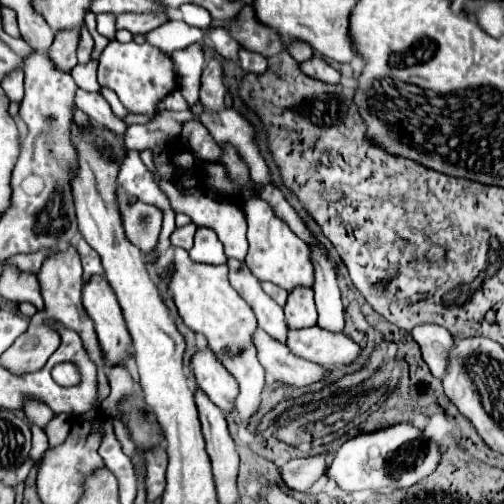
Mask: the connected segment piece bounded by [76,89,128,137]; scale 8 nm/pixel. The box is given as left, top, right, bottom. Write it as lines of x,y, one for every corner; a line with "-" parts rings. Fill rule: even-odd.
84,89
76,91
76,105
78,109
82,109
86,115
90,115
92,121
96,121
98,125
104,125
106,129
110,129
112,133
118,133
118,137
124,137
128,125
116,117
108,105
108,101
100,95
100,93
88,93

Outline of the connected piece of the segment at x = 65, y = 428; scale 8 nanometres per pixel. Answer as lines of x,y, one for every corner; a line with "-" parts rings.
62,413
62,415
56,415
48,425
46,425
46,435
48,435
48,445
50,447
56,447
60,443
64,443
66,435
70,431
70,421
68,421
68,415

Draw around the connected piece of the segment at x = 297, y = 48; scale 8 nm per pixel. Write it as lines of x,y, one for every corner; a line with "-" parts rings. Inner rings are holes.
294,43
288,51
290,51
290,55
294,55
296,61
308,61
314,55
314,51
306,43

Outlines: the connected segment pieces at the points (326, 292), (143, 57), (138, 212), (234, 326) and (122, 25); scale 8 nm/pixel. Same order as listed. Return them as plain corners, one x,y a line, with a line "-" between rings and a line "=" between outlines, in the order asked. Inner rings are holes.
316,243
316,249
312,249
312,261
316,267
314,301
318,309
318,325
332,333
340,333
344,331
344,315
336,281
336,265
330,257
326,257
326,249
320,243
=
114,39
104,47
98,61
100,87
112,89
130,113
154,113
156,103
176,89
176,71
172,59
152,45
136,45
134,41
120,43
=
120,189
116,191
116,197
128,241
132,241
132,245
140,249
142,257
154,253
162,229
162,211
156,205
148,205
142,201
130,203
130,197
=
176,249
174,253
174,273
170,281
170,293
178,307
180,317
184,323
202,333
208,341
208,347
214,351
218,361
228,369
228,373
238,381
240,395
236,401
238,409
238,423
246,427
250,419
258,413
262,391
266,385
266,373
260,361
256,359
256,347
252,343
252,333
256,329
256,317
246,301
232,289
228,281
228,267
226,265
204,265
196,263
188,257
188,251
=
122,13
116,19
116,29
128,29
130,33
146,35
150,29
164,25
170,17
166,13

